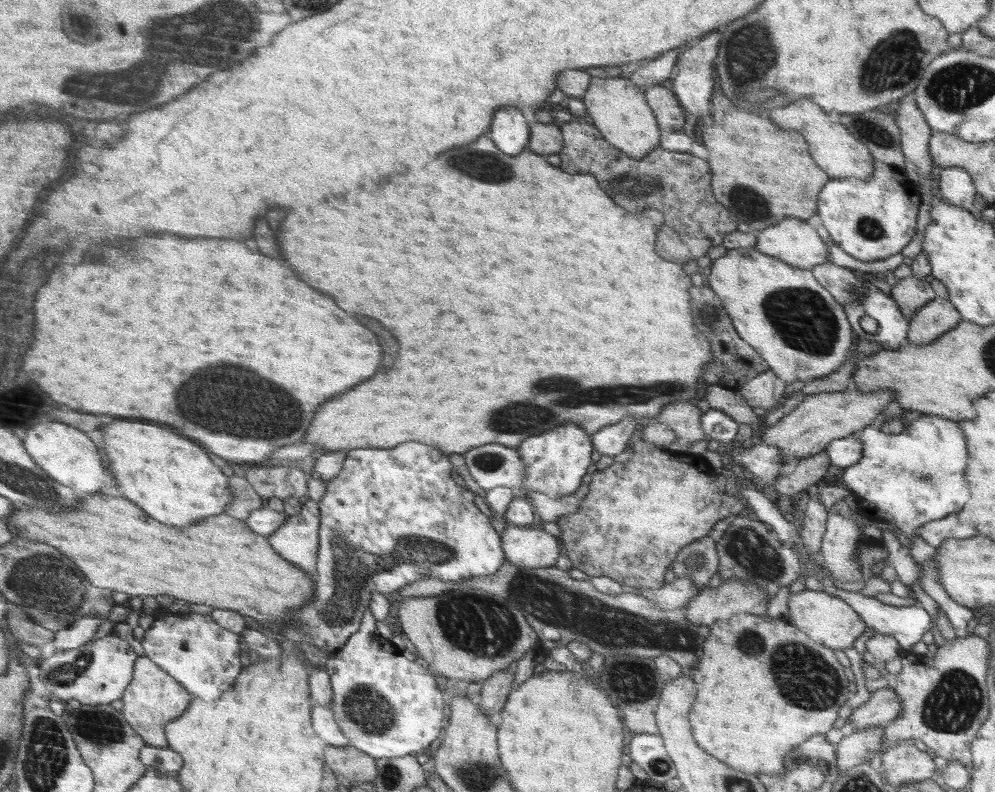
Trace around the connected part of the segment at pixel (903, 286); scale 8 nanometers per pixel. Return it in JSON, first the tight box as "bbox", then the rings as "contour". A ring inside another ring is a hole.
{"bbox":[891,276,938,318],"contour":[[[914,276],[902,278],[891,288],[891,296],[896,300],[896,306],[906,318],[913,314],[931,300],[938,298],[930,286],[929,279],[918,280]]]}

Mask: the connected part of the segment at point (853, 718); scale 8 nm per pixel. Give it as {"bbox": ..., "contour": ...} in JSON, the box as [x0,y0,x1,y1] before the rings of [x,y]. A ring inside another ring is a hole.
{"bbox":[844,688,902,732],"contour":[[[891,688],[877,689],[869,700],[859,706],[847,719],[844,732],[854,732],[864,728],[886,725],[902,712],[902,701]]]}

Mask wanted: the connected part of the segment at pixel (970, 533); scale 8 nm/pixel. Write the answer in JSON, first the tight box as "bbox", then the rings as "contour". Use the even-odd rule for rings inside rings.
{"bbox":[919,513,978,547],"contour":[[[952,513],[940,520],[928,522],[919,530],[919,536],[928,544],[940,547],[944,540],[968,539],[978,534],[977,528],[970,521],[960,521],[960,514]]]}

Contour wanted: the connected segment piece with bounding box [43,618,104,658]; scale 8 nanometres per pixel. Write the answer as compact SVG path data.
M82 618L76 624L72 624L70 628L57 630L57 637L54 642L43 646L44 658L54 656L56 652L74 650L74 648L92 641L102 622L104 622L102 618Z

